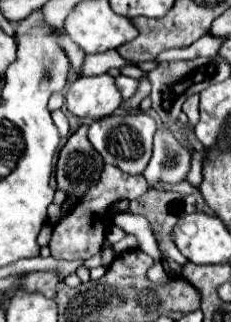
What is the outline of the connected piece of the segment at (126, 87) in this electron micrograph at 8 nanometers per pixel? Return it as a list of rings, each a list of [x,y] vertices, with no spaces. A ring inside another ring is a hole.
[[[117,76],[115,84],[117,84],[117,88],[119,88],[119,92],[121,92],[123,98],[131,98],[133,92],[135,92],[135,88],[137,88],[137,80],[127,78],[127,76]]]

